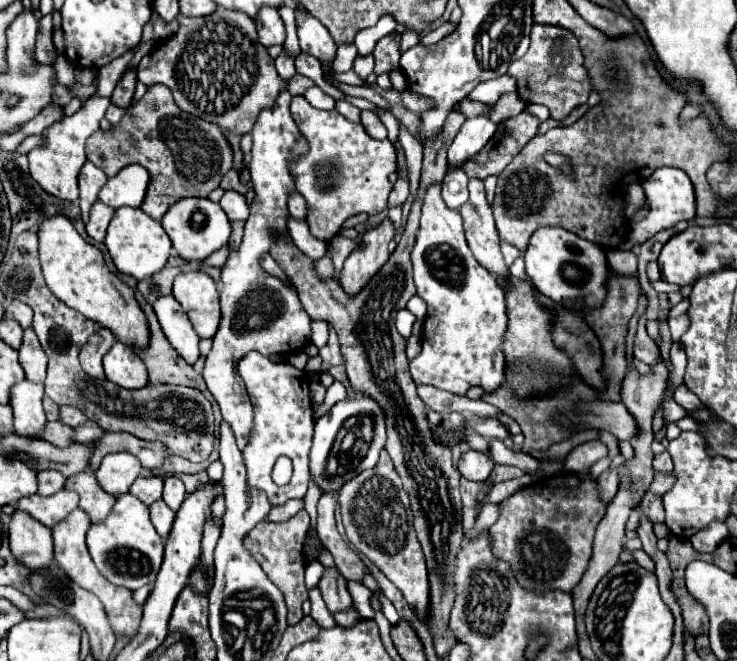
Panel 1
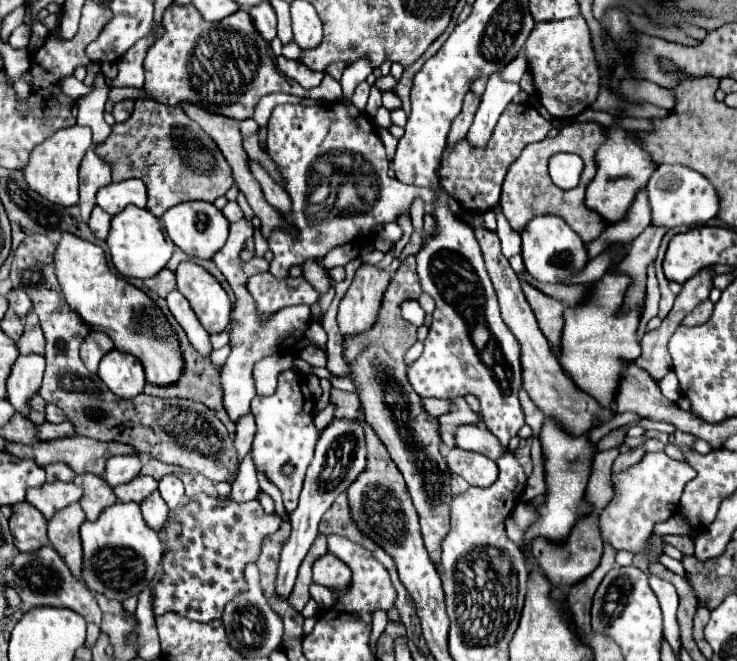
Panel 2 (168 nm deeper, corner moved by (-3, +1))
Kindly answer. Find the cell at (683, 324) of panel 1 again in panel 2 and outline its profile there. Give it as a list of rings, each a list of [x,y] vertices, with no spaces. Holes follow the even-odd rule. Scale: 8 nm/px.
[[[710,300],[700,302],[700,304],[682,320],[682,324],[684,324],[684,326],[698,326],[698,324],[704,324],[704,322],[712,316],[712,310],[714,310],[714,304],[710,302],[710,306],[708,306],[708,302],[710,302]]]

